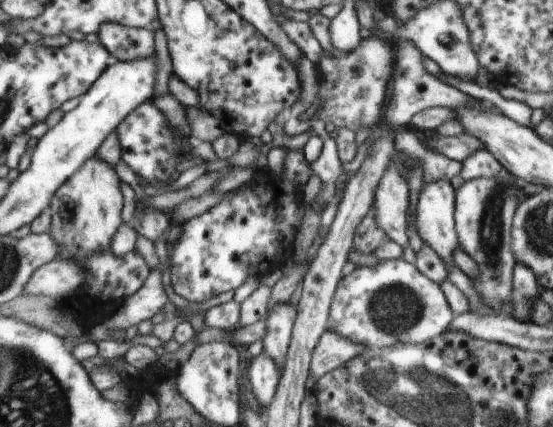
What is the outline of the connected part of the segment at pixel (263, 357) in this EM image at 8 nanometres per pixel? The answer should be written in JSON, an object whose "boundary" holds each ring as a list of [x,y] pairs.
{"boundary":[[[262,352],[249,366],[246,380],[251,384],[253,396],[257,398],[263,411],[275,400],[281,376],[280,366],[273,362],[271,356]]]}

